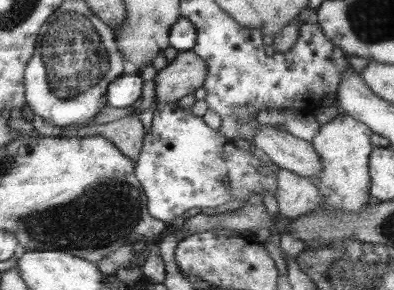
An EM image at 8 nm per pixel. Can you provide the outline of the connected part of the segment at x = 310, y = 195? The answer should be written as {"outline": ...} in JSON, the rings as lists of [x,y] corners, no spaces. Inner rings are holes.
{"outline":[[[281,168],[277,172],[277,205],[281,218],[297,220],[303,215],[315,212],[322,204],[321,193],[309,178]]]}

